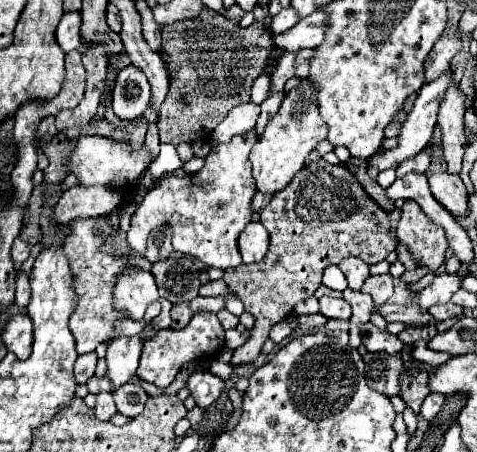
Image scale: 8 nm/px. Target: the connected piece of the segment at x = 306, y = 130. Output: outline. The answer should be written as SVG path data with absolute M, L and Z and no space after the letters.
M301 80L301 86L287 92L281 102L281 110L269 120L263 136L251 150L251 164L253 164L253 180L259 192L263 194L277 194L281 192L293 176L305 166L307 154L327 138L327 124L319 114L315 92L309 80Z

